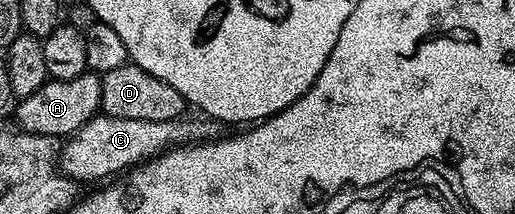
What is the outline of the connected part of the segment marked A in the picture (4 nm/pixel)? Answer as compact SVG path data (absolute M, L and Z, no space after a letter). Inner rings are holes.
M88 70L77 78L68 80L48 79L46 84L37 90L37 94L29 94L18 101L18 127L24 132L66 138L71 136L85 122L89 122L101 112L102 79L96 73Z

